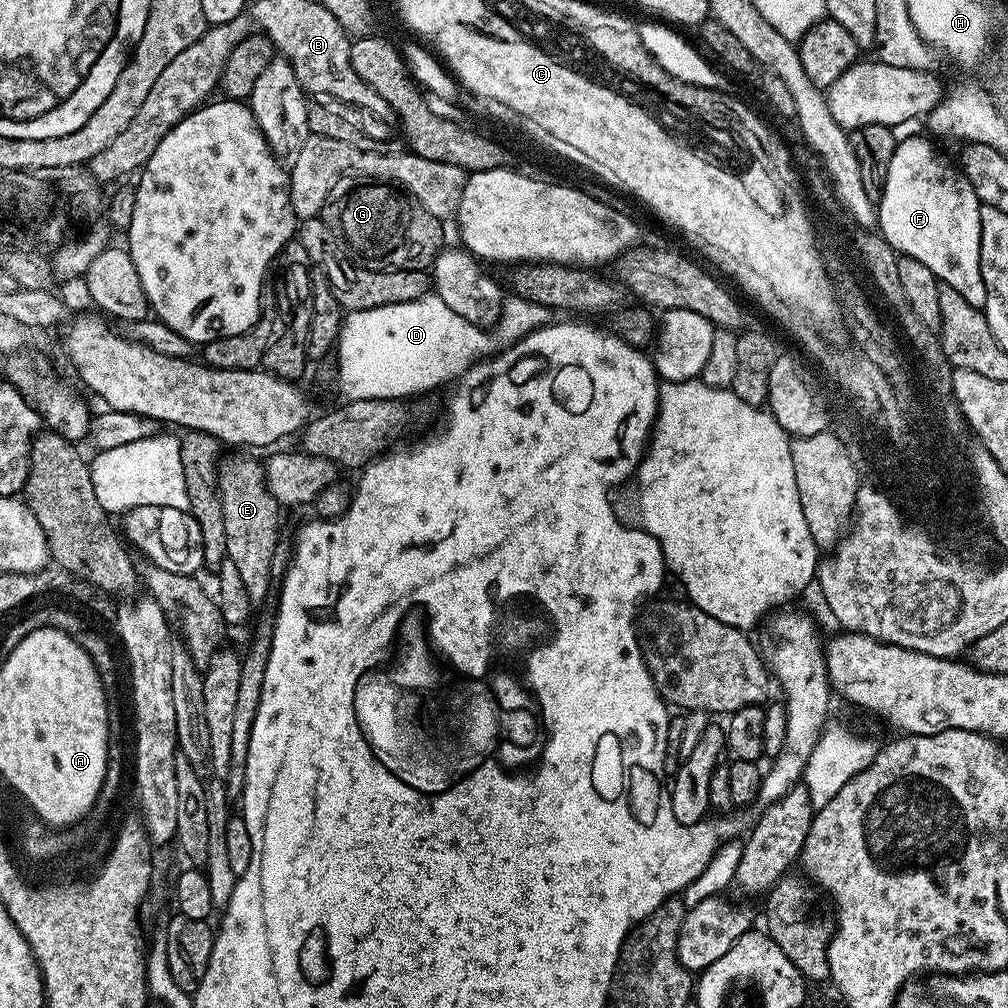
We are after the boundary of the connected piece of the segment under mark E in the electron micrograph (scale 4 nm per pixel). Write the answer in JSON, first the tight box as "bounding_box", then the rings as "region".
{"bounding_box":[219,459,282,608],"region":[[[225,459],[220,466],[219,492],[225,515],[227,559],[234,562],[245,583],[247,597],[253,607],[258,608],[265,602],[270,592],[270,582],[274,580],[273,558],[282,538],[281,505],[267,486],[265,467],[260,460]]]}

